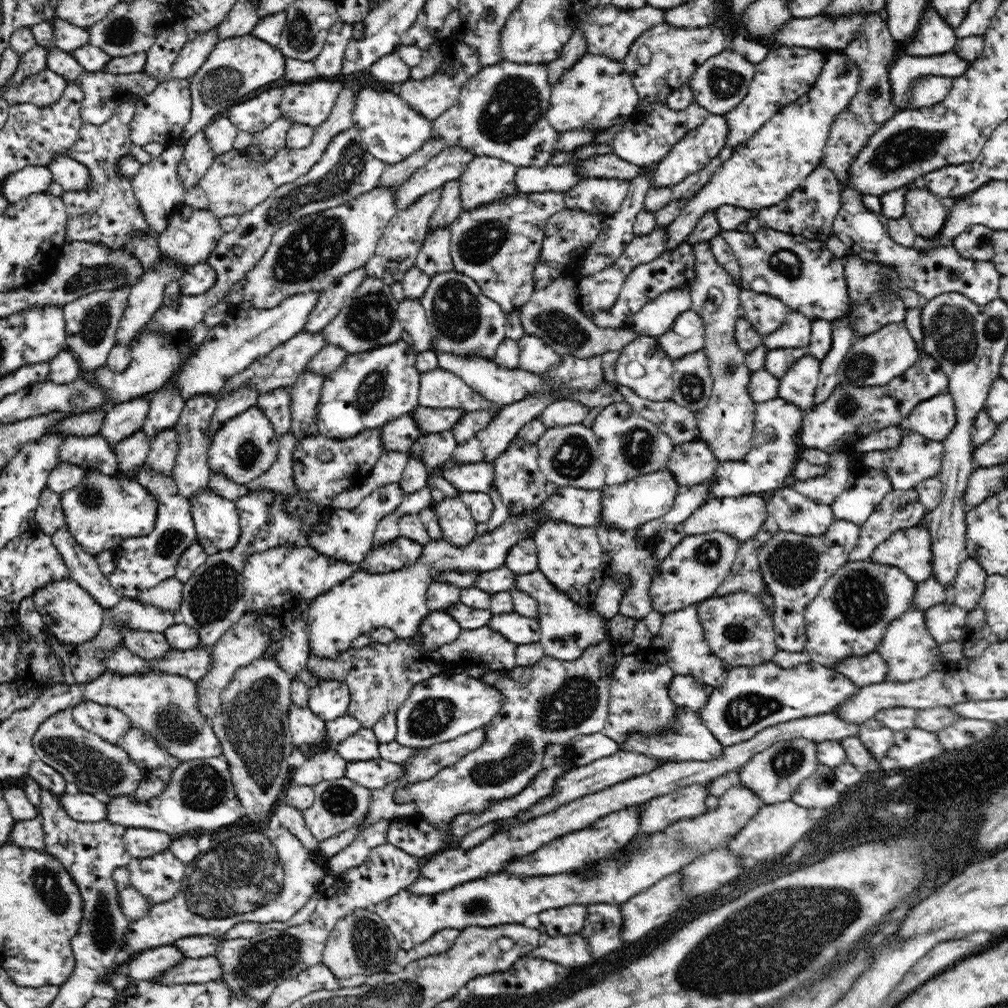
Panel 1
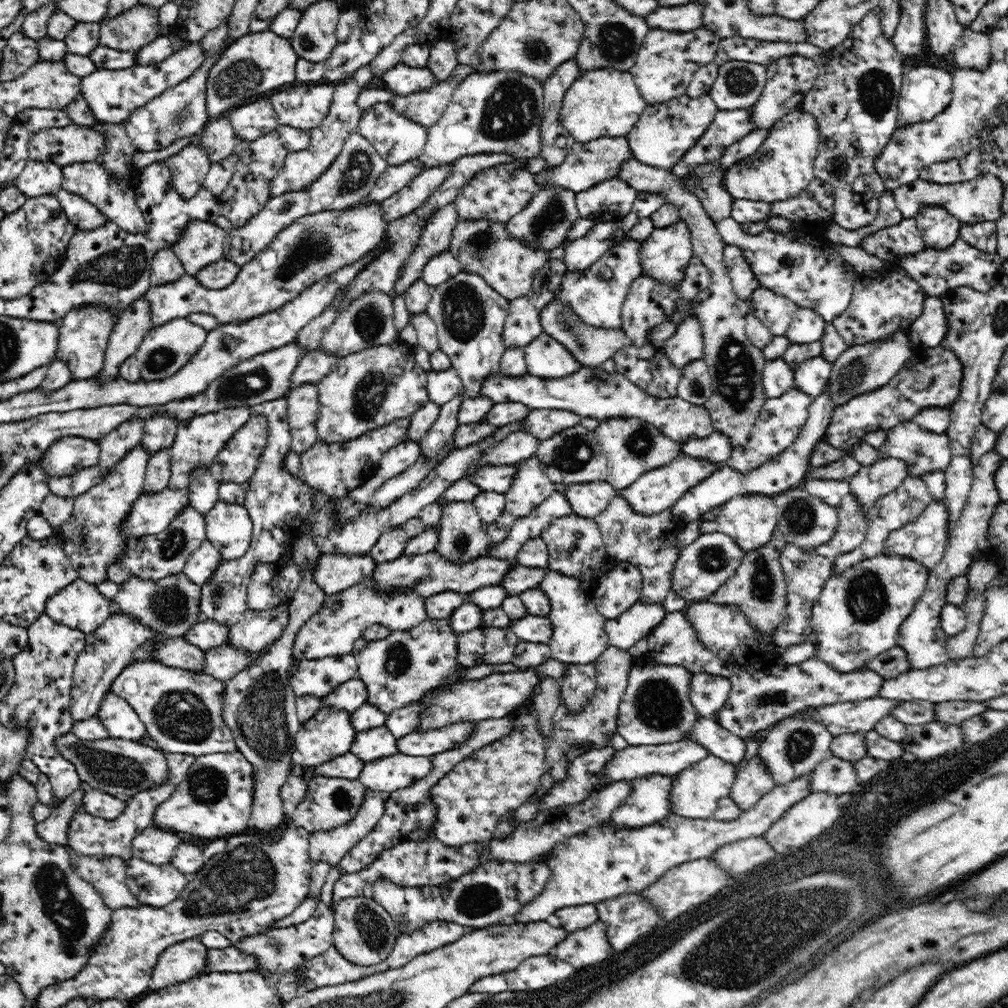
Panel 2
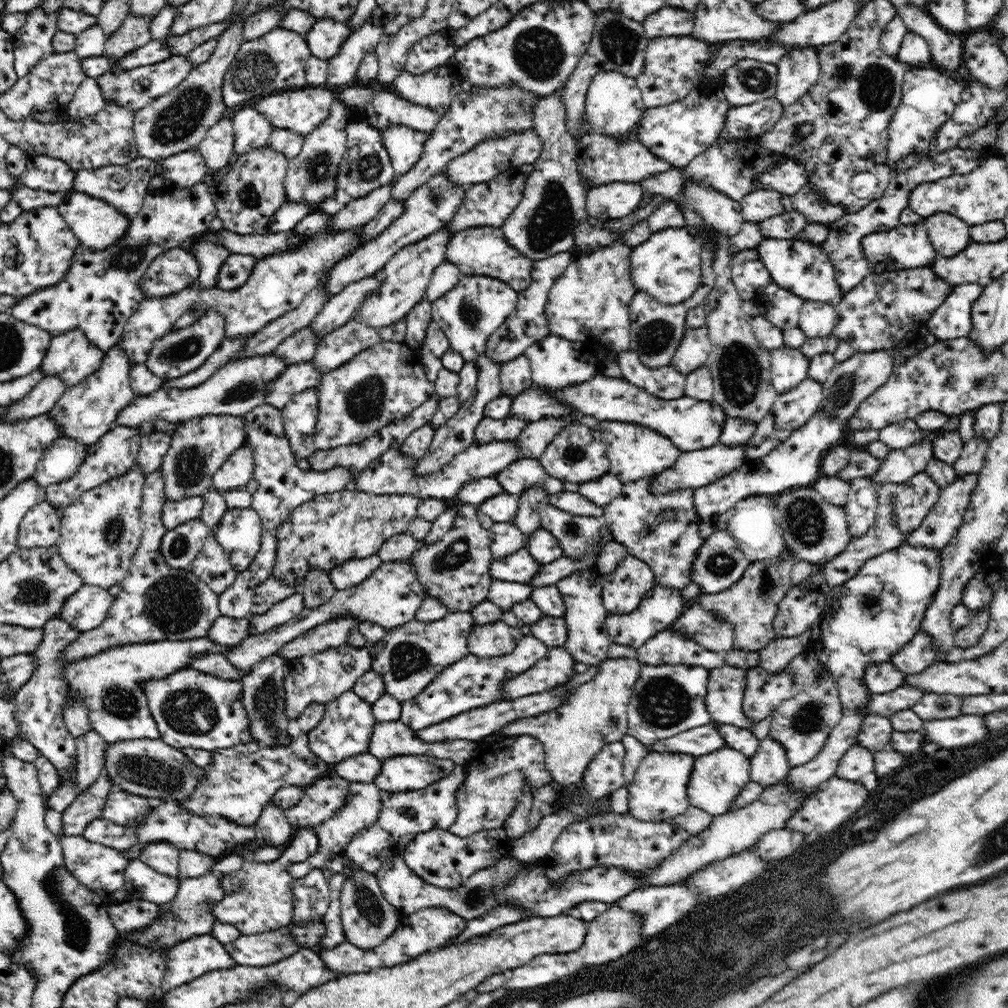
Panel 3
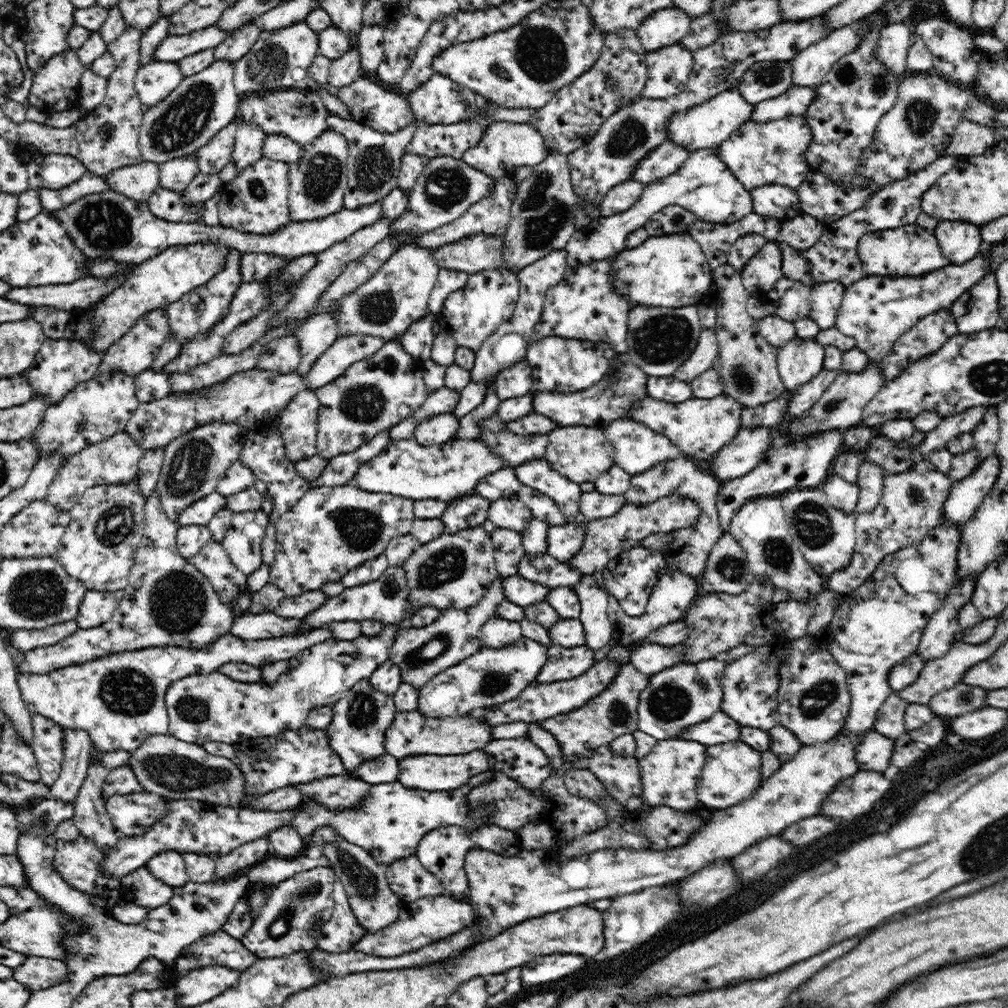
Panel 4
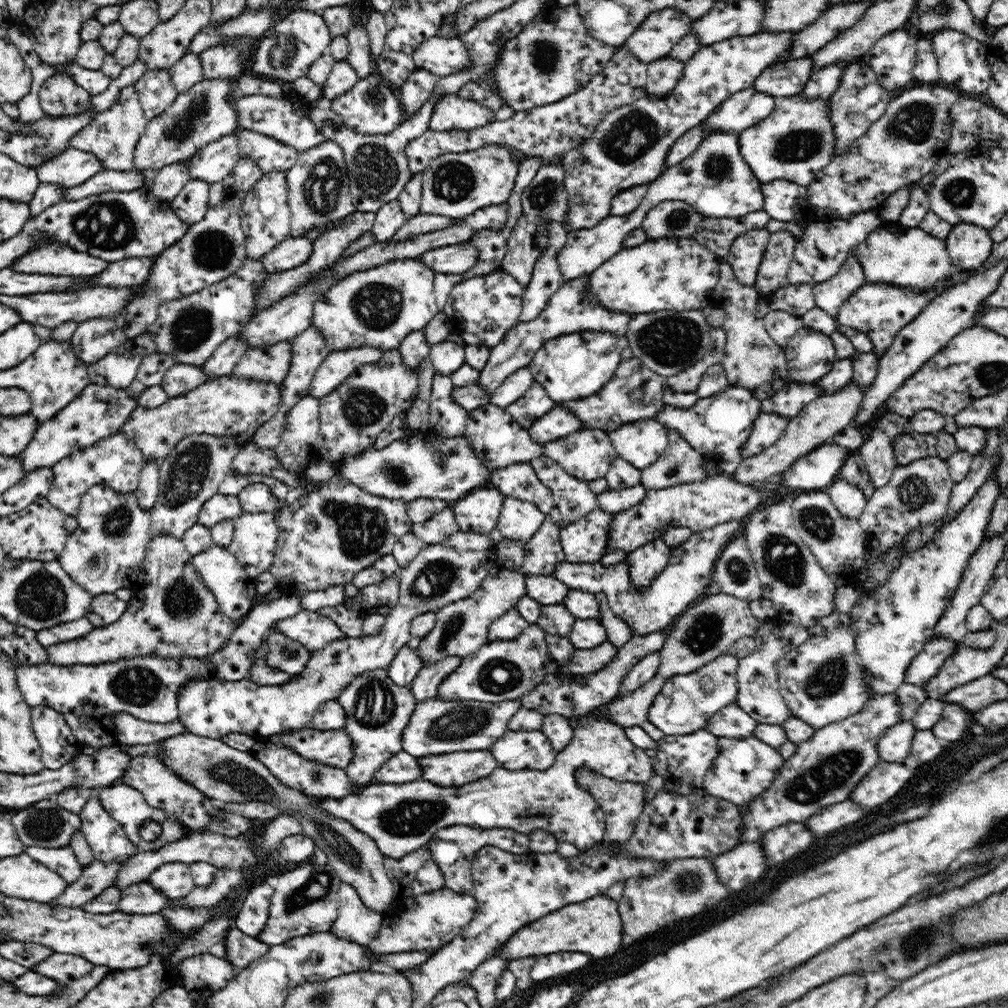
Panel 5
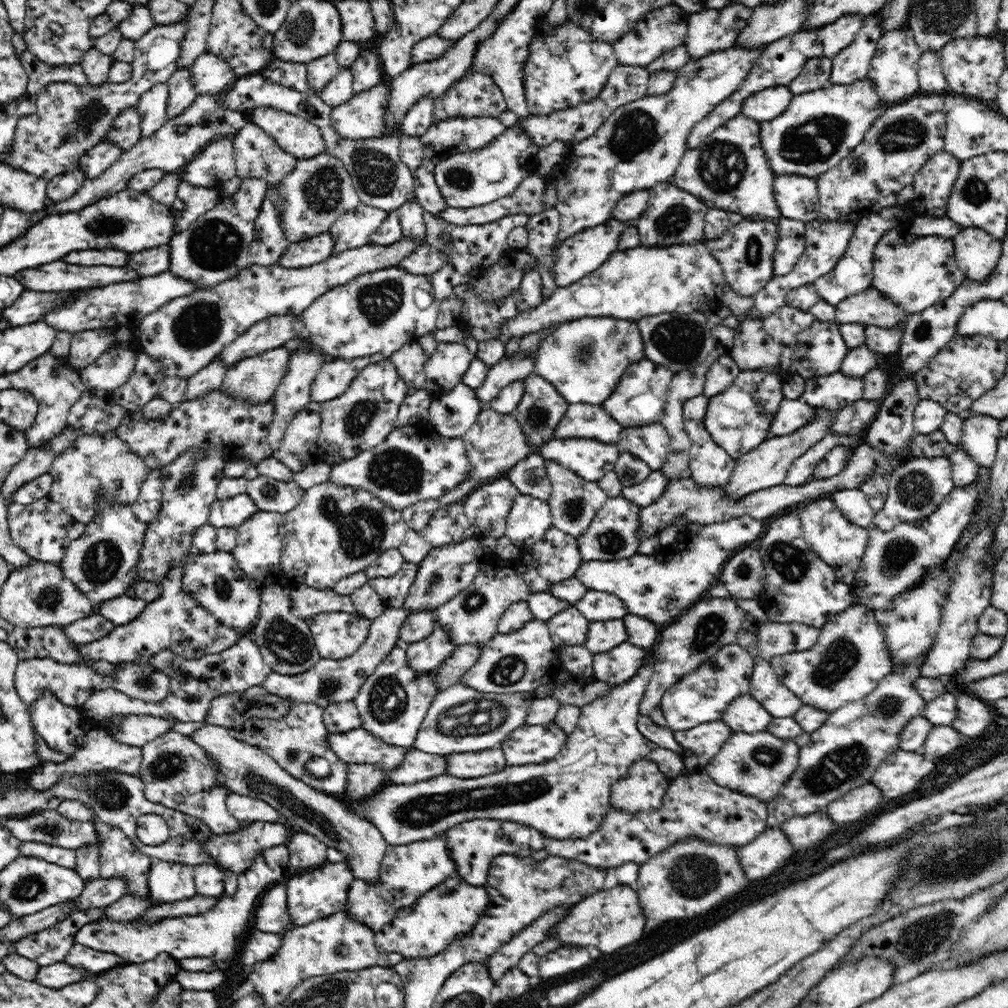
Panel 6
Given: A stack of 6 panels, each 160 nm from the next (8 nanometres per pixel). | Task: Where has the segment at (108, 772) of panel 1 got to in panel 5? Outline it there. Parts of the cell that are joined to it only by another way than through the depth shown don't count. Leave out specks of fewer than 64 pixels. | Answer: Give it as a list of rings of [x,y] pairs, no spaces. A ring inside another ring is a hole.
[[[188,733],[162,740],[157,754],[166,767],[173,768],[172,771],[176,774],[180,773],[178,779],[192,785],[215,803],[247,803],[258,800],[275,804],[281,813],[294,814],[302,823],[303,834],[314,839],[317,847],[325,852],[327,864],[336,871],[342,883],[356,889],[360,901],[370,911],[386,914],[399,900],[395,883],[388,876],[384,855],[380,853],[374,840],[357,831],[348,821],[324,815],[314,807],[320,799],[309,797],[280,783],[255,755],[230,748],[220,739]]]

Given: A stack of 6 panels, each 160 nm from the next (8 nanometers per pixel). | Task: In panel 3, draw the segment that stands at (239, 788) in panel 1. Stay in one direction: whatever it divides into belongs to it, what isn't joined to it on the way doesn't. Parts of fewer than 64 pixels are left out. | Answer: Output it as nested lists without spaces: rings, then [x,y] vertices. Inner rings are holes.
[[[314,566],[306,567],[306,576],[298,590],[302,596],[304,610],[314,610],[324,606],[337,592],[331,584],[328,573]],[[280,654],[268,656],[268,658],[254,664],[244,673],[240,680],[240,703],[249,721],[249,732],[252,741],[264,747],[287,747],[291,743],[291,736],[287,732],[290,724],[287,707],[284,677],[286,675],[288,660]],[[268,800],[264,804],[252,829],[254,829],[254,835],[258,840],[264,840],[266,844],[280,848],[292,840],[295,832],[293,824],[290,824],[285,815],[285,809],[274,800]]]

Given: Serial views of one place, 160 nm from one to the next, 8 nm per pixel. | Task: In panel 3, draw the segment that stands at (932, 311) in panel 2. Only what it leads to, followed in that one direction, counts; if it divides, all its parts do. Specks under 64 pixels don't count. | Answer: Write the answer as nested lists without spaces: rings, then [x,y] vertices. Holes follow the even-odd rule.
[[[978,284],[953,286],[924,326],[936,337],[936,341],[962,338],[970,332],[970,306],[980,296],[982,287]]]

